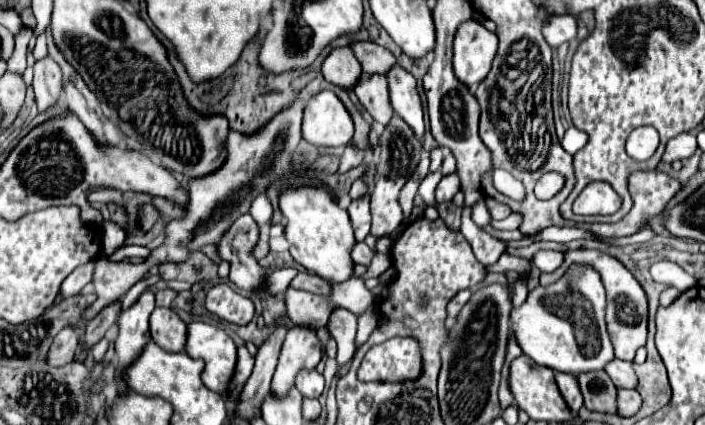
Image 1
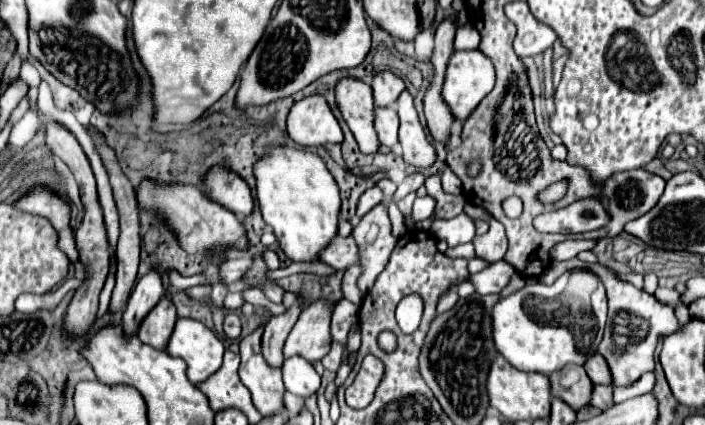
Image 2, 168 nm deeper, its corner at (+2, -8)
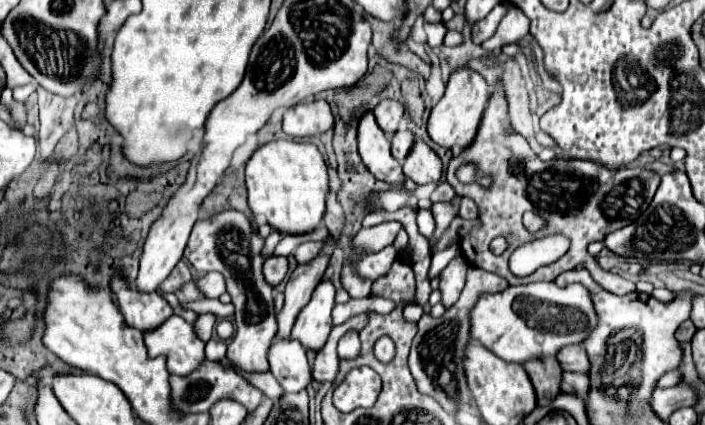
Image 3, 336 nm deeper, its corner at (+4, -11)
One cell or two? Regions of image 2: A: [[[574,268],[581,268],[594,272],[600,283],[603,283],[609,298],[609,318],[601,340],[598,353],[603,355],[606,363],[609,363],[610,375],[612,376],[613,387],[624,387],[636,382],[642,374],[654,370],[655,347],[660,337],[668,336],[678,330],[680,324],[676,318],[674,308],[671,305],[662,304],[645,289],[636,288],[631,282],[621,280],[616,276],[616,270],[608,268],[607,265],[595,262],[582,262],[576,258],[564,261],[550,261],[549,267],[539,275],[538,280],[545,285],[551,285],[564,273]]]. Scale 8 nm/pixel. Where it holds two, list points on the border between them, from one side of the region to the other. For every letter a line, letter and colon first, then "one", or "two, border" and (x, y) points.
A: one

